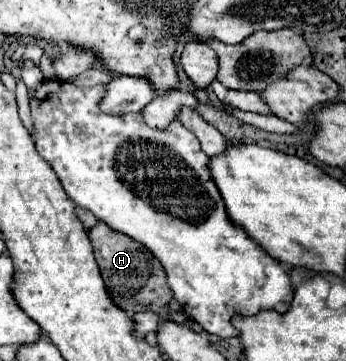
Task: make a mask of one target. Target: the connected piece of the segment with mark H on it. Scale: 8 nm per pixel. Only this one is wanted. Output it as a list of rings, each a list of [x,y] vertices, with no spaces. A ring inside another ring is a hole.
[[[98,221],[88,231],[90,243],[94,247],[94,257],[100,267],[102,279],[106,283],[108,295],[126,313],[138,313],[138,311],[154,311],[162,315],[162,321],[168,319],[168,307],[172,303],[172,289],[166,283],[166,271],[160,265],[160,261],[144,247],[142,243],[130,239],[124,233],[118,233],[110,229],[106,223]]]

